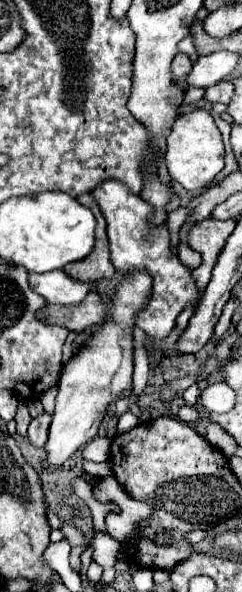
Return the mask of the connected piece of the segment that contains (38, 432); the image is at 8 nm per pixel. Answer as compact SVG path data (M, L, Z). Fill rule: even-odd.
M43 413L39 417L35 417L29 425L29 441L33 447L37 449L43 449L43 445L47 443L47 431L49 431L49 425L51 425L51 415Z

